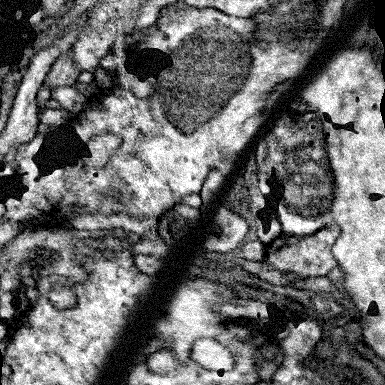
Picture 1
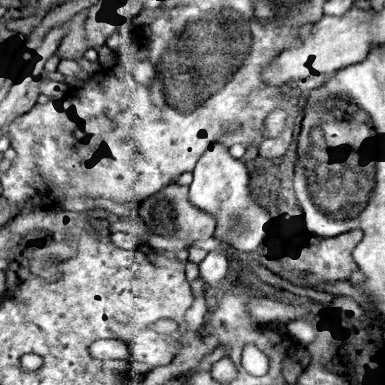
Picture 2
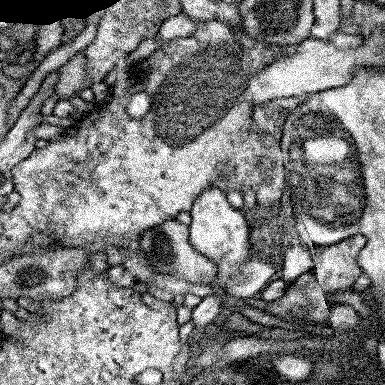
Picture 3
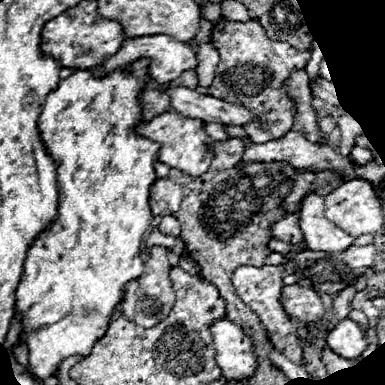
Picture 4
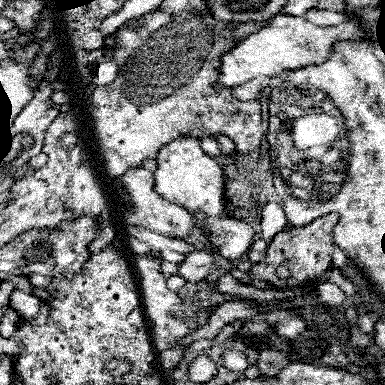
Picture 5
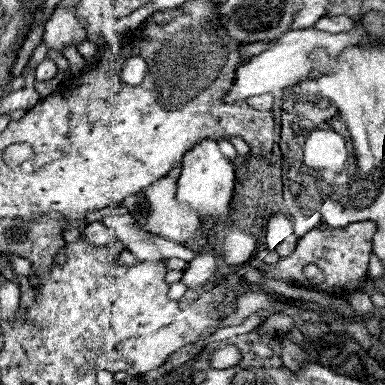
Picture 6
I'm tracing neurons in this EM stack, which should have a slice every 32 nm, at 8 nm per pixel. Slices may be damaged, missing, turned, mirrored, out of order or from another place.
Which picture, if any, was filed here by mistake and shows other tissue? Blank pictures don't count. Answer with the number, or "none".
4

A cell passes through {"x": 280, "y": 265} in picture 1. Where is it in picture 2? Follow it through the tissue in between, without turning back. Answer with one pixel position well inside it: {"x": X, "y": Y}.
{"x": 312, "y": 259}

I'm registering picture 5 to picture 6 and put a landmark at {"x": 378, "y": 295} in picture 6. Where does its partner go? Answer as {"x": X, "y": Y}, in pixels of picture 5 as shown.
{"x": 346, "y": 283}

